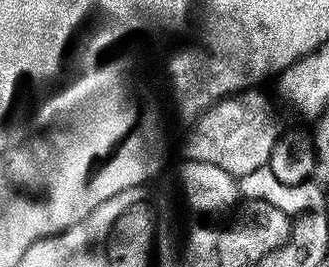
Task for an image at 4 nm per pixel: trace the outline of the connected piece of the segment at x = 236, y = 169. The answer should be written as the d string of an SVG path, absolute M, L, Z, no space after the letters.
M262 89L242 90L240 94L231 94L210 106L205 113L191 124L188 136L183 144L183 156L186 161L214 164L217 168L225 168L236 180L243 180L246 174L255 174L266 167L273 156L273 148L281 137L279 118L275 115L276 103L262 94Z

